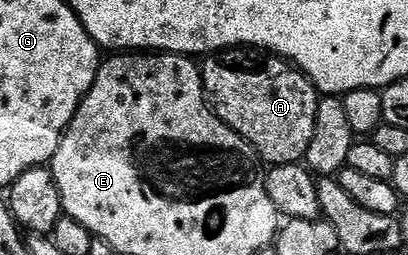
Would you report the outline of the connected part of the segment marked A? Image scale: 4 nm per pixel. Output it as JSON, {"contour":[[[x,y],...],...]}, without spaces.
{"contour":[[[269,54],[266,57],[266,68],[257,68],[254,72],[248,72],[245,68],[232,68],[224,64],[221,58],[206,59],[206,64],[200,65],[205,95],[213,106],[213,113],[227,126],[231,126],[235,134],[243,137],[261,155],[266,165],[301,164],[311,146],[311,134],[315,134],[319,93],[300,68],[279,56]]]}

